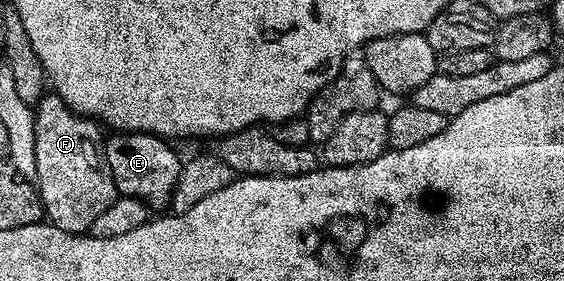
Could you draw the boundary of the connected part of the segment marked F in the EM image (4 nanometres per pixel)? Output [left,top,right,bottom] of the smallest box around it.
[34,92,116,234]

